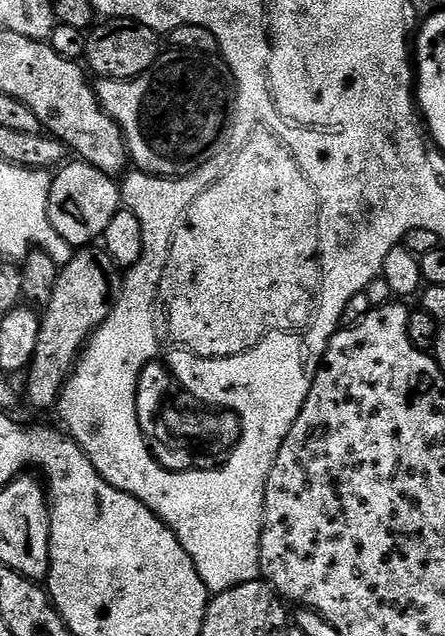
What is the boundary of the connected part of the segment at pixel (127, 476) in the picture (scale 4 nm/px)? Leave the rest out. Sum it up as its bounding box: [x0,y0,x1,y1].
[56,170,329,592]

